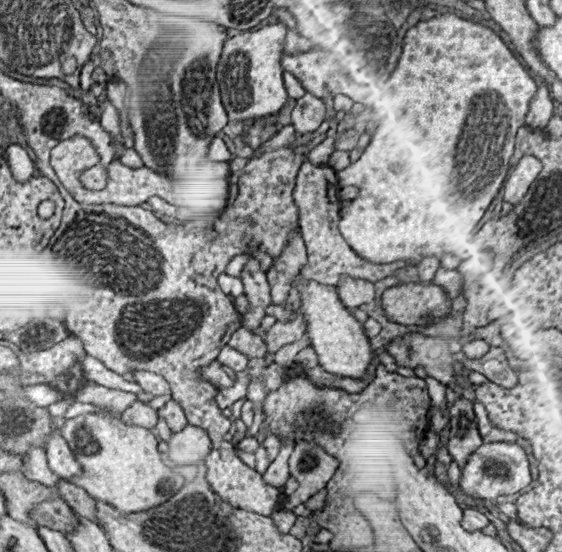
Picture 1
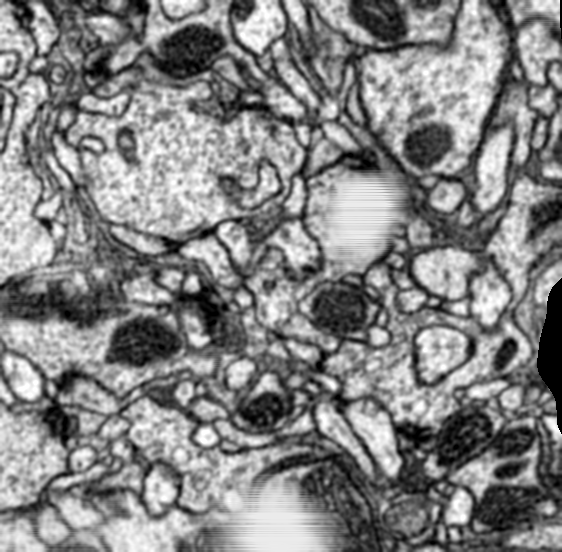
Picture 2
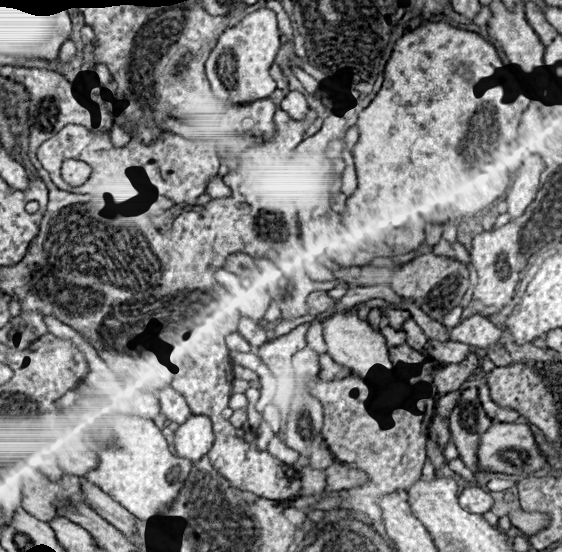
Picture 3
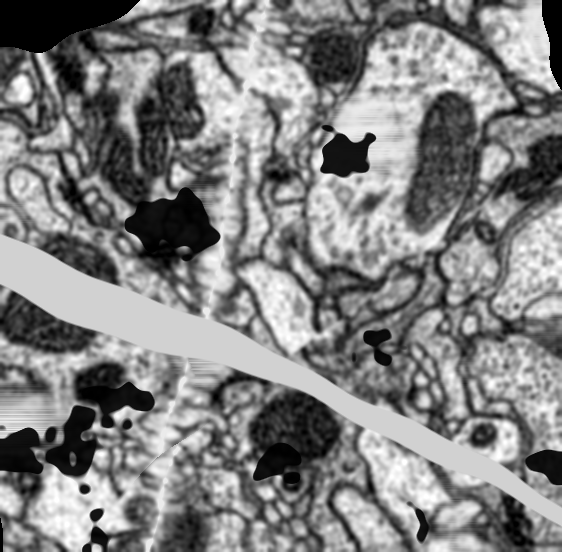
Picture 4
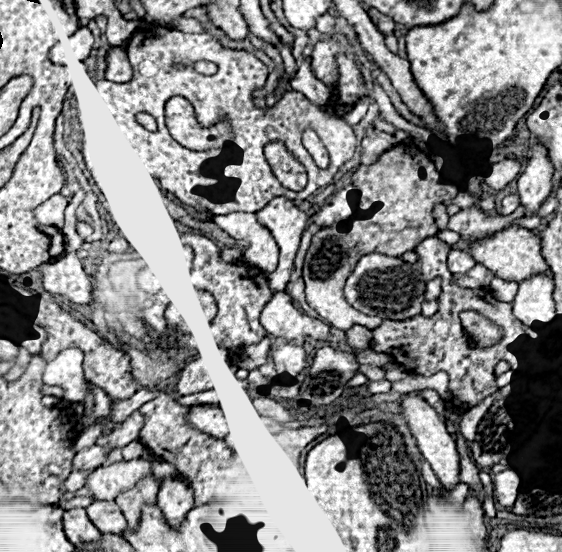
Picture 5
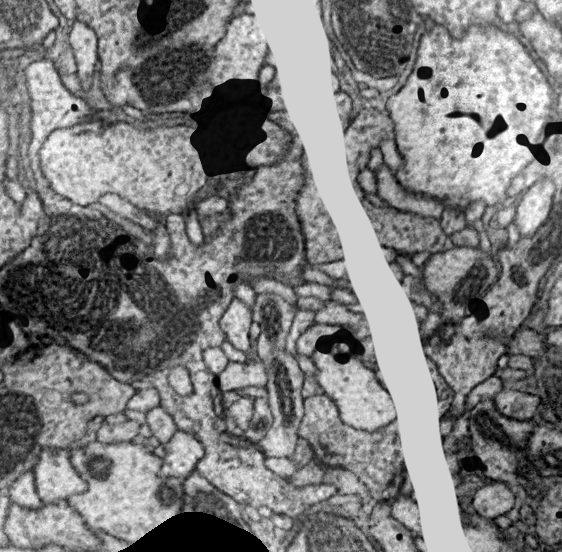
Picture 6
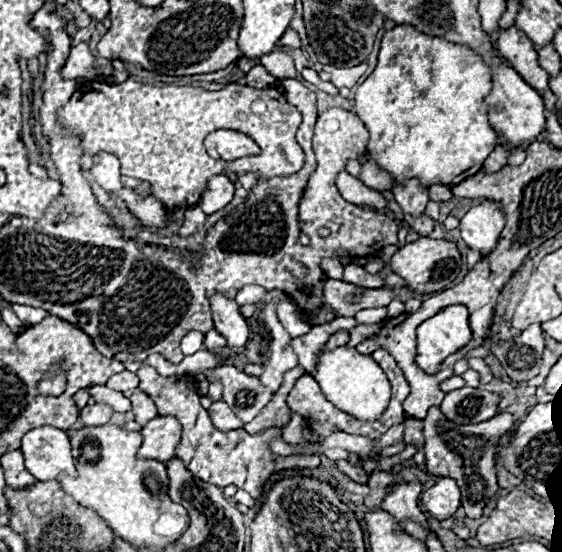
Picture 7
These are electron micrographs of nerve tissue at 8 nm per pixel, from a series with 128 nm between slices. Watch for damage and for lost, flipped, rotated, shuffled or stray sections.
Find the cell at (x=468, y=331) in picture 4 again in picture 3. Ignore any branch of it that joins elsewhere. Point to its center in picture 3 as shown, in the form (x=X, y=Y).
(x=479, y=331)

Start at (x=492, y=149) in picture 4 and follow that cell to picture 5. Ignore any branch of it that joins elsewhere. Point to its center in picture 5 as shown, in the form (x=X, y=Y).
(x=535, y=304)

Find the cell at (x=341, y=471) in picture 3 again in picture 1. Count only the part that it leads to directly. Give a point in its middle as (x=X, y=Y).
(x=317, y=501)

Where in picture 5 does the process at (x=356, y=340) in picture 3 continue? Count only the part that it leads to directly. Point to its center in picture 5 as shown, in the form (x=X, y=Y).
(x=438, y=446)

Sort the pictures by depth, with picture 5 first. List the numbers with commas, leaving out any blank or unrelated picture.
5, 2, 7, 6, 3, 1, 4

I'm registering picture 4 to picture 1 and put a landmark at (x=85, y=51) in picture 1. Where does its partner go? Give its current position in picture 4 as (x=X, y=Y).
(x=41, y=67)

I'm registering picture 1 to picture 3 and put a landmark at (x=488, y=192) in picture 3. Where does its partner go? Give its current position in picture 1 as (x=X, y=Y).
(x=482, y=199)

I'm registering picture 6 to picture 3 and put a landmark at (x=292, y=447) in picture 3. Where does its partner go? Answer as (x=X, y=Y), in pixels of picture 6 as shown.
(x=276, y=460)

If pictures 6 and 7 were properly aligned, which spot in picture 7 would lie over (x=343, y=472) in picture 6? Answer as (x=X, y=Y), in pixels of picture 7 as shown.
(x=322, y=456)

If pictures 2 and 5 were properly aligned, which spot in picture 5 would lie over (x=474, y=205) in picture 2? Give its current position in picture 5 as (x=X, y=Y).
(x=525, y=185)

